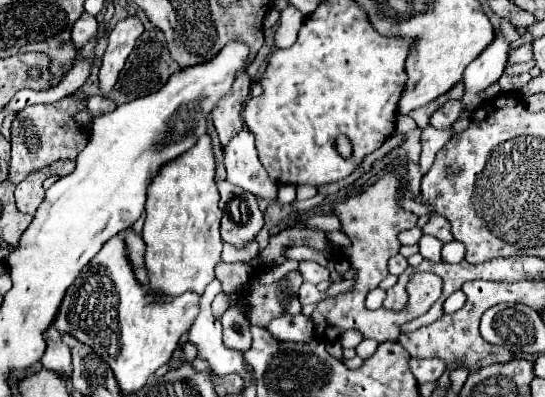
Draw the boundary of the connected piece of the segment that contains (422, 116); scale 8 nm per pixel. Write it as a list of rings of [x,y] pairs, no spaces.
[[[433,100],[431,104],[427,104],[427,106],[423,106],[423,108],[417,108],[417,110],[409,112],[409,116],[417,122],[419,128],[427,128],[427,126],[429,126],[429,116],[431,116],[437,108],[441,108],[443,104],[445,104],[445,102],[437,102],[437,100]]]

